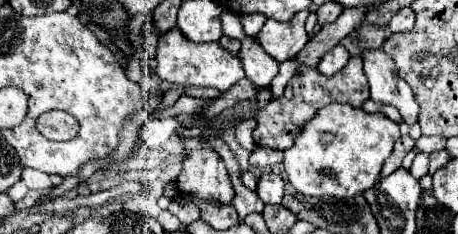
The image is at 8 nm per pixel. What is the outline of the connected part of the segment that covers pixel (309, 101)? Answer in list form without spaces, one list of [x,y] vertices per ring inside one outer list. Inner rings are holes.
[[[360,55],[350,57],[348,65],[342,71],[338,71],[334,77],[324,77],[316,69],[304,69],[290,81],[286,91],[294,93],[294,99],[288,99],[286,95],[282,99],[272,99],[256,117],[258,127],[254,129],[254,141],[258,145],[266,145],[266,147],[274,147],[274,149],[284,151],[284,149],[292,147],[300,127],[304,123],[308,123],[308,119],[312,119],[312,115],[316,115],[316,111],[320,107],[326,107],[330,103],[348,103],[352,107],[362,107],[364,101],[370,97],[368,79],[362,71],[362,57]],[[296,87],[300,89],[300,93],[294,91]]]

